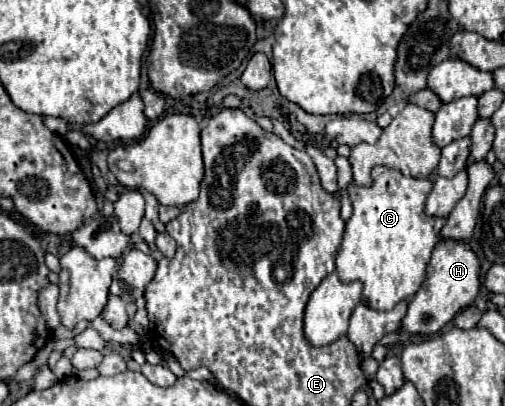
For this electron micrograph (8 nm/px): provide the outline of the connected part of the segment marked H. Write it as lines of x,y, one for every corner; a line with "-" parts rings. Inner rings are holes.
440,241
432,259
426,267
426,279
418,293
408,301
406,317
402,319
402,329
412,335
434,335
442,331
456,313
466,309
478,295
480,289
480,261
472,253
472,249
462,241

